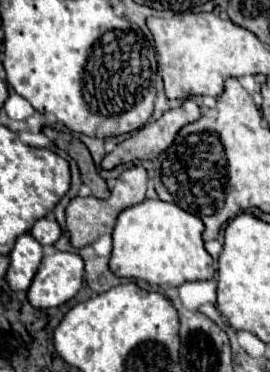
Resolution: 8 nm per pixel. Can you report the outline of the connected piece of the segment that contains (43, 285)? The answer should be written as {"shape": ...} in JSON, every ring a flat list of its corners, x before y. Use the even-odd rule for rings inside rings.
{"shape":[[53,252,43,256,41,266,27,290,35,308,53,308,71,300,83,286,83,260,73,252]]}

